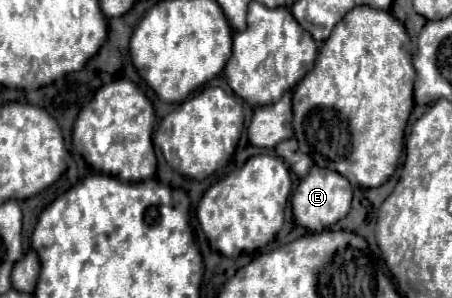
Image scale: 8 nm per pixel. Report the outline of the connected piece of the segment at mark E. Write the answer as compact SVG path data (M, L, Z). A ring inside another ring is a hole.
M314 165L310 169L310 173L298 183L298 187L294 189L291 197L295 223L306 227L312 233L320 233L320 231L328 229L330 225L338 223L340 219L344 219L350 211L350 203L352 203L350 181L346 177L342 177L340 173L336 173L332 169L322 169L318 165Z

